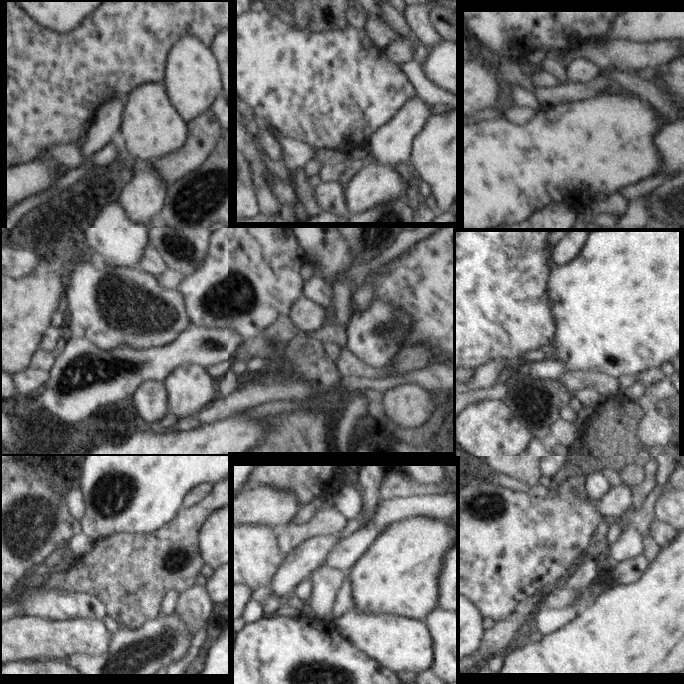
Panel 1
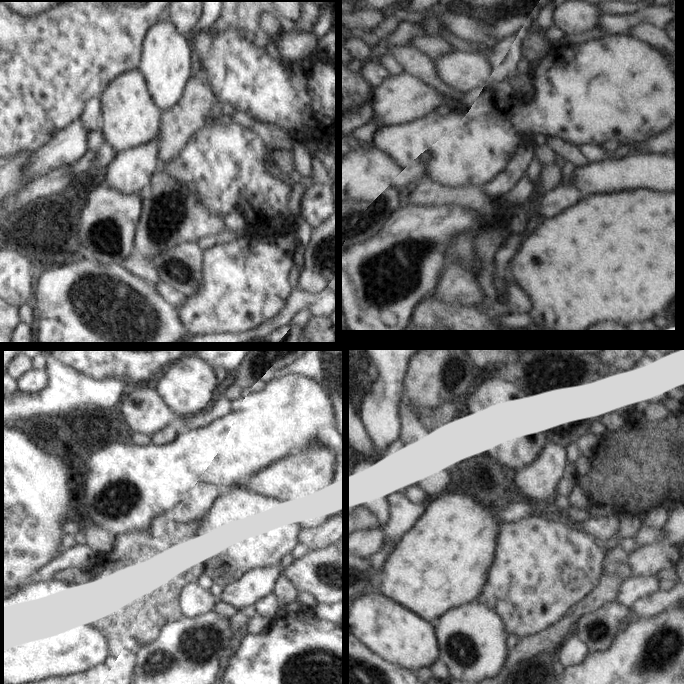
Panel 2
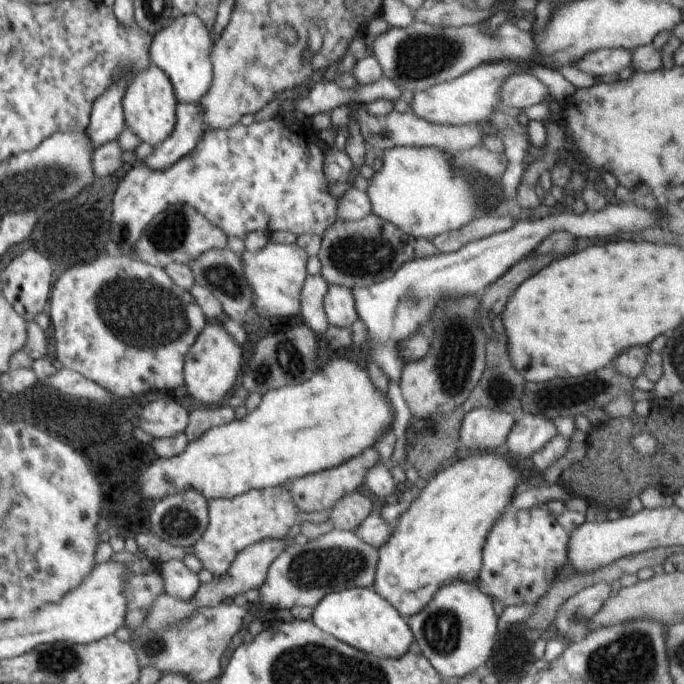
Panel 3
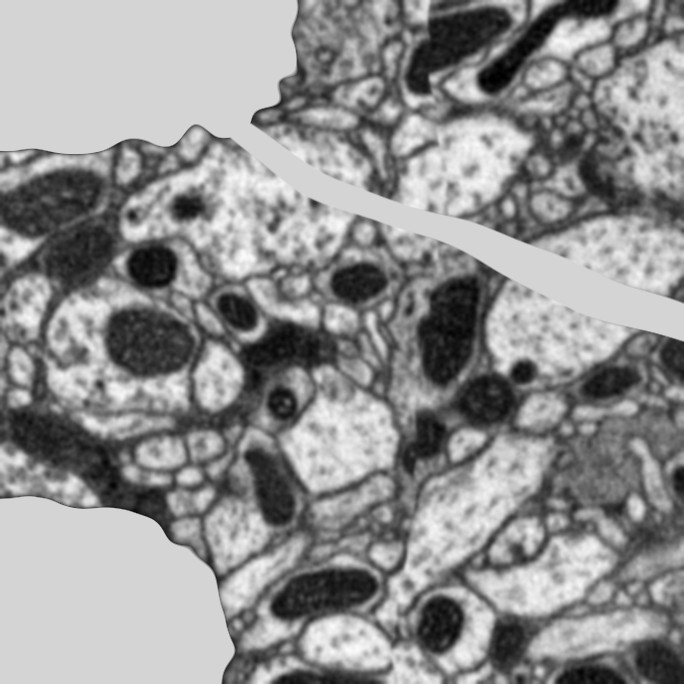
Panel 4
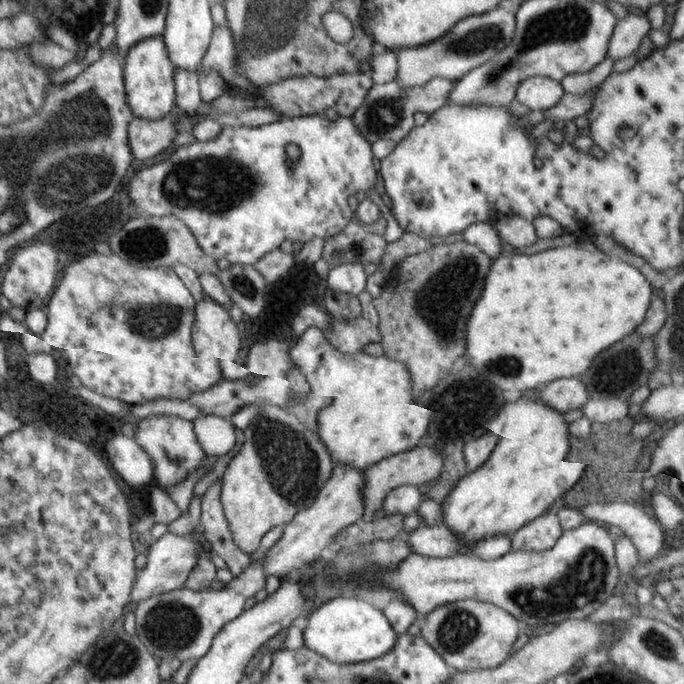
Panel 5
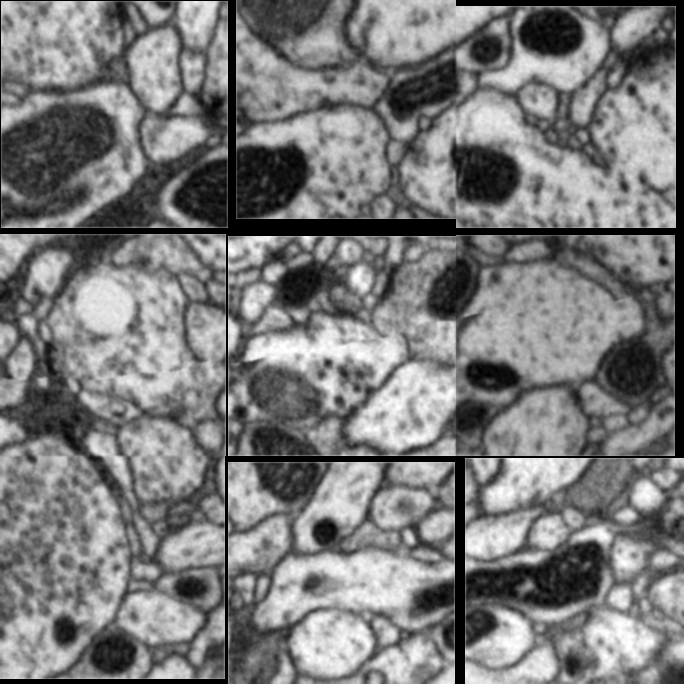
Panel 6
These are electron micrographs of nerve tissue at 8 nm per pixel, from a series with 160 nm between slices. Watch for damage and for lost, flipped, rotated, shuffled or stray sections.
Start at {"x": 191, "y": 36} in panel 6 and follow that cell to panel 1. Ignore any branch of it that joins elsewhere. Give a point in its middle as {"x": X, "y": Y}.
{"x": 192, "y": 80}

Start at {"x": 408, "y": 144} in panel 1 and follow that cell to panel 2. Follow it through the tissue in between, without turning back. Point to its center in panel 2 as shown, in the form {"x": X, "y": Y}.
{"x": 402, "y": 99}

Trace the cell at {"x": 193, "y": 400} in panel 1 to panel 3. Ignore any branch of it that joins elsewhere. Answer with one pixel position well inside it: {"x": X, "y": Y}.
{"x": 212, "y": 365}

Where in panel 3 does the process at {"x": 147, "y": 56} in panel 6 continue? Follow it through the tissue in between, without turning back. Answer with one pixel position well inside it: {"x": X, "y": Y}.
{"x": 150, "y": 104}

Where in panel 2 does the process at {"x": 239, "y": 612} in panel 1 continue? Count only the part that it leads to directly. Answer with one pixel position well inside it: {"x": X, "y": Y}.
{"x": 256, "y": 584}

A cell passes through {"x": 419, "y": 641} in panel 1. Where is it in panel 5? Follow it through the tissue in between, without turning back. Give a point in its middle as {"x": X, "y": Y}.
{"x": 345, "y": 630}

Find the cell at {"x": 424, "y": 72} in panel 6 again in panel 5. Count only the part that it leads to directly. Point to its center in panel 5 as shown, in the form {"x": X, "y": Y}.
{"x": 388, "y": 114}

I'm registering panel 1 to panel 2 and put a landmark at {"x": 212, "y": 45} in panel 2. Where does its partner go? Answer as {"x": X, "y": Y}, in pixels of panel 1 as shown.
{"x": 244, "y": 48}

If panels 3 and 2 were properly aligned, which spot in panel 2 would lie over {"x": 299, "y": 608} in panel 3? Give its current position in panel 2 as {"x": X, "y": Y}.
{"x": 312, "y": 612}

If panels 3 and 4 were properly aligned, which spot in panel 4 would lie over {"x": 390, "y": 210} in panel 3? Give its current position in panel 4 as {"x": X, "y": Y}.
{"x": 384, "y": 231}

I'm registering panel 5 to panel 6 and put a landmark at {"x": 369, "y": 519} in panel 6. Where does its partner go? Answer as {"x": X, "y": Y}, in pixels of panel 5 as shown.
{"x": 372, "y": 517}

